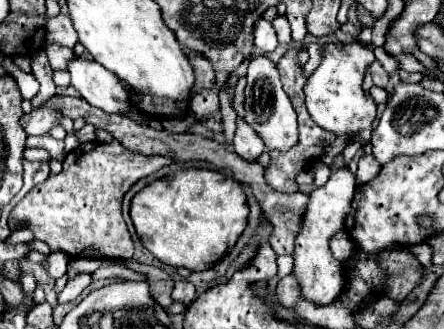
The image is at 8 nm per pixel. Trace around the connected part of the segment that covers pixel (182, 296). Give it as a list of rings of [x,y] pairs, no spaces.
[[[178,281],[174,285],[174,291],[172,291],[172,299],[174,301],[184,303],[188,307],[194,301],[194,297],[196,297],[196,287],[190,281]]]

